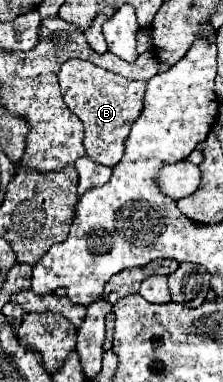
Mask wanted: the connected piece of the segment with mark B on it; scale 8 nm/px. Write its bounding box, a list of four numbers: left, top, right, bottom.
[58,59,146,167]

